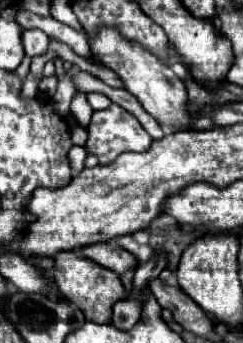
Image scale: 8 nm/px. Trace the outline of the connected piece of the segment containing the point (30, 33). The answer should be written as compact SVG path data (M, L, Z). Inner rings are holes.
M22 29L22 47L28 57L42 55L48 49L48 35L40 29Z

